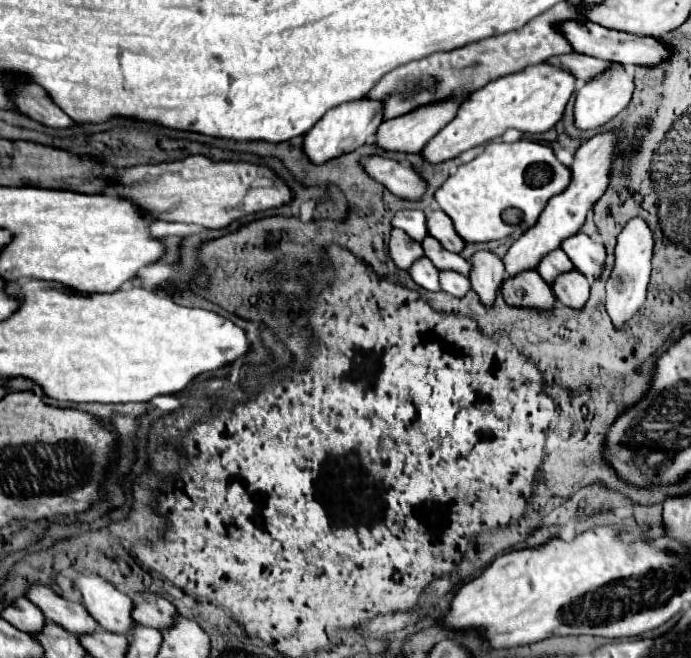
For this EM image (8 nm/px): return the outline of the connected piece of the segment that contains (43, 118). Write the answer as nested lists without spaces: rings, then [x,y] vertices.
[[[20,80],[12,92],[10,98],[16,102],[18,110],[32,120],[48,126],[48,128],[70,128],[74,122],[58,108],[54,102],[50,102],[50,96],[36,84]]]

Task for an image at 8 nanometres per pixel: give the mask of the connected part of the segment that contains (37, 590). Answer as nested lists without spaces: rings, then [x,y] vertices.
[[[30,584],[26,588],[26,598],[42,610],[46,620],[60,624],[72,634],[84,634],[84,632],[92,632],[98,628],[96,620],[90,618],[90,614],[84,610],[82,604],[64,600],[50,586]]]

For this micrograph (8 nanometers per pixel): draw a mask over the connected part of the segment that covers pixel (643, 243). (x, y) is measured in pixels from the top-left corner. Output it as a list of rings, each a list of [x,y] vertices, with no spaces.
[[[642,218],[630,220],[618,236],[618,244],[616,244],[616,252],[614,252],[614,268],[606,282],[606,312],[612,318],[616,328],[624,326],[624,322],[628,322],[646,300],[652,246],[654,246],[652,232]]]

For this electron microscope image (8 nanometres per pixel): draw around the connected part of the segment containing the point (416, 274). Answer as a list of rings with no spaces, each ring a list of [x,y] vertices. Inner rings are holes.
[[[418,258],[410,270],[408,270],[410,278],[424,290],[430,290],[430,292],[436,292],[440,290],[440,284],[438,284],[438,268],[432,266],[432,262],[428,262],[428,258]]]

